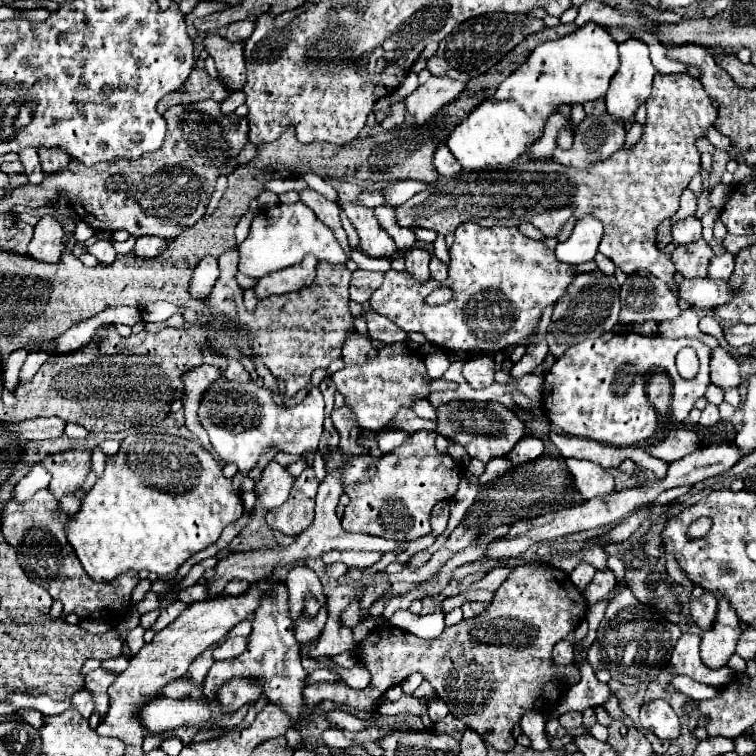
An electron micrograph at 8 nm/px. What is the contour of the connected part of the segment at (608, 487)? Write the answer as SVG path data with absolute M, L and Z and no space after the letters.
M566 459L566 465L572 475L572 485L582 495L582 499L594 499L614 491L614 479L598 463Z

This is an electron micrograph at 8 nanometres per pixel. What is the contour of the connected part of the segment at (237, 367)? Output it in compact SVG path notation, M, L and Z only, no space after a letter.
M226 357L228 359L228 365L226 365L226 371L224 371L224 377L230 379L230 381L238 381L238 383L246 383L250 381L250 375L248 371L242 367L242 363L234 357Z

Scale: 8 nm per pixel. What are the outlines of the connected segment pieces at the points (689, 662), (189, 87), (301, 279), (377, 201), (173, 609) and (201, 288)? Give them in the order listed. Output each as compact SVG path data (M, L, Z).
M684 633L672 651L670 659L672 671L678 675L688 675L700 683L724 686L734 679L733 671L725 666L718 670L708 669L700 659L700 637L694 633Z
M194 67L186 85L164 97L157 105L157 112L163 115L165 107L194 103L200 99L214 99L220 103L226 99L226 95L228 95L228 89L226 89L226 85L222 85L222 81L210 77L204 67Z
M308 255L302 263L292 265L290 269L282 269L278 273L270 273L270 275L258 279L258 283L252 287L252 291L256 293L258 299L266 299L270 295L292 293L302 287L308 287L316 277L316 265L318 265L318 259Z
M368 189L368 191L362 193L360 201L366 207L380 207L380 205L384 205L384 191L380 191L380 189Z
M174 601L168 609L164 609L164 611L160 611L160 617L154 621L154 625L152 625L152 629L154 631L160 631L160 629L164 629L166 625L170 625L184 609L186 609L188 605L186 603L182 603L182 601Z
M204 257L192 273L192 281L190 281L190 289L188 289L190 299L204 301L210 295L210 289L214 287L216 279L218 279L218 259Z

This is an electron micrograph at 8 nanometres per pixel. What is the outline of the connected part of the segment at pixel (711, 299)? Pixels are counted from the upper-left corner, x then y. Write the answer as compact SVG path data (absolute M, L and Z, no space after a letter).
M710 277L694 281L684 279L684 283L680 283L680 297L692 307L714 309L730 301L730 297L734 297L734 289L730 289L728 281L714 281Z

